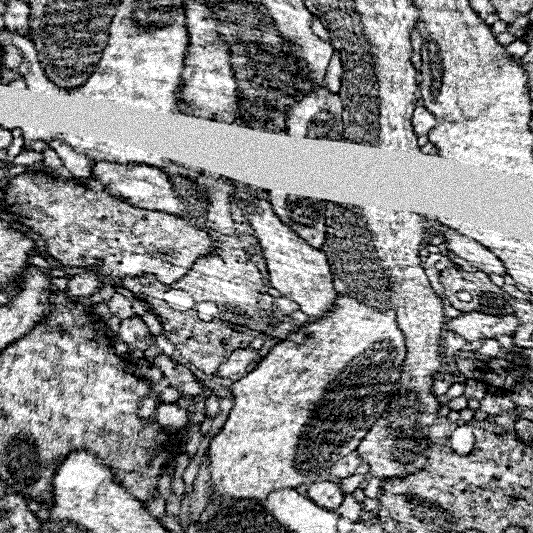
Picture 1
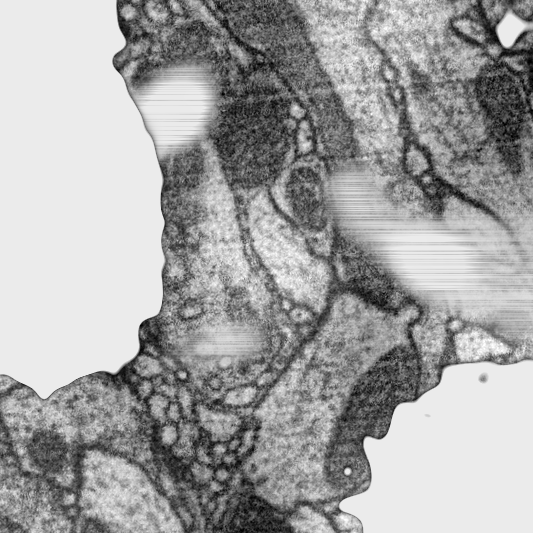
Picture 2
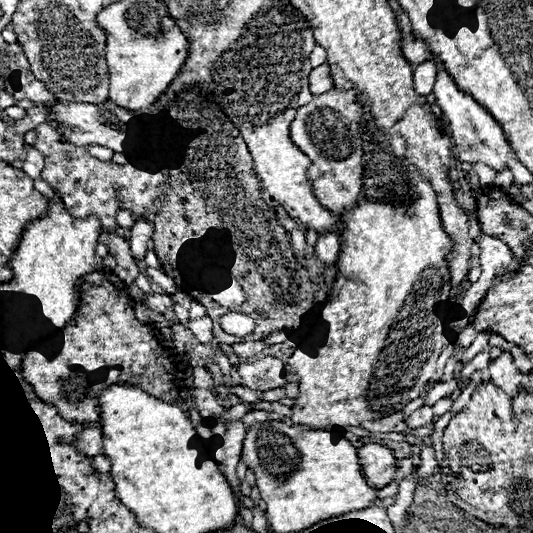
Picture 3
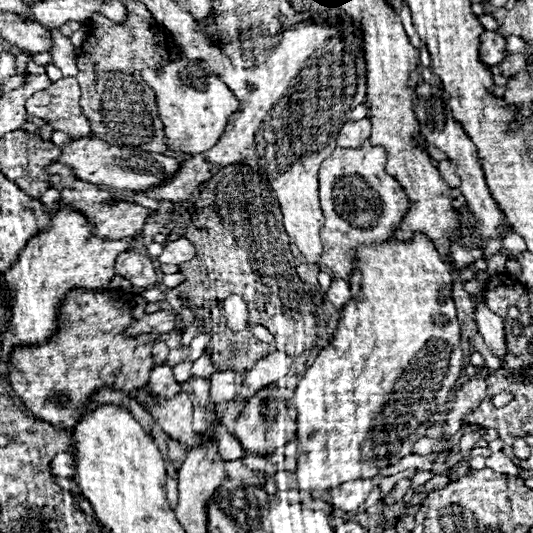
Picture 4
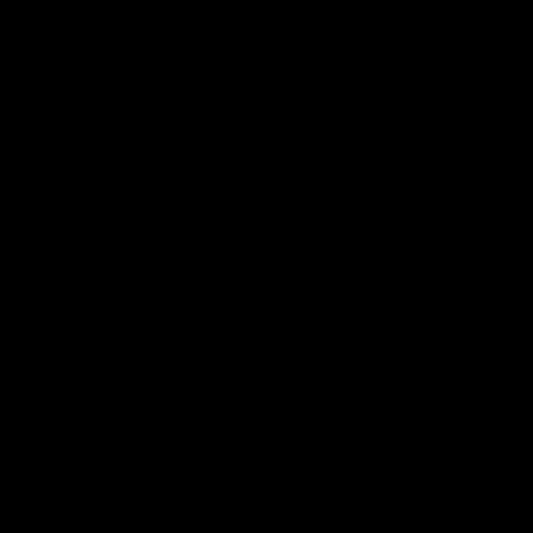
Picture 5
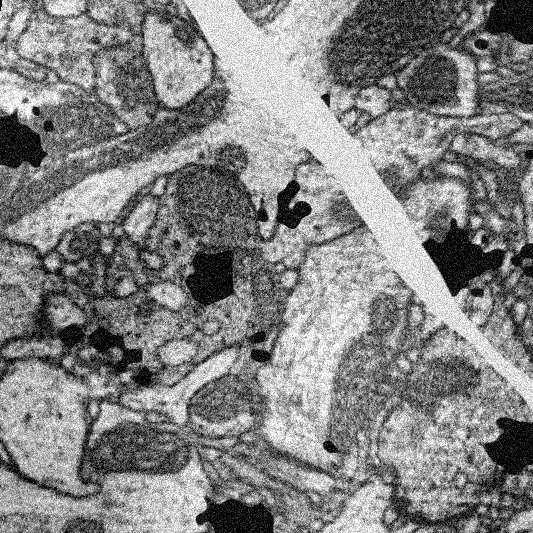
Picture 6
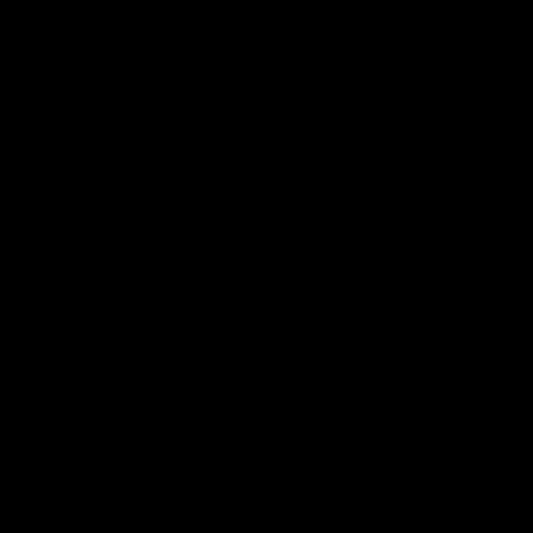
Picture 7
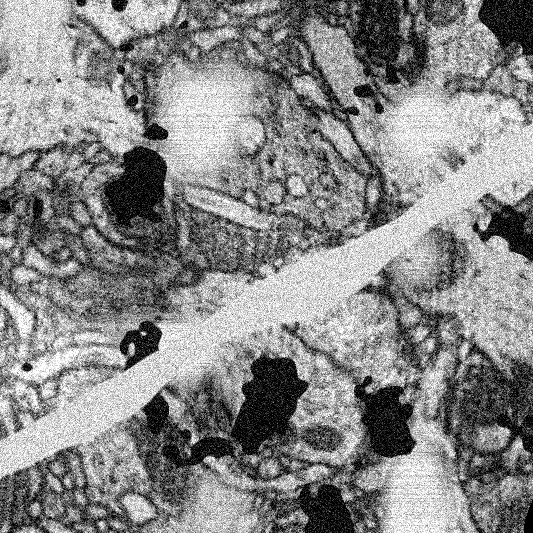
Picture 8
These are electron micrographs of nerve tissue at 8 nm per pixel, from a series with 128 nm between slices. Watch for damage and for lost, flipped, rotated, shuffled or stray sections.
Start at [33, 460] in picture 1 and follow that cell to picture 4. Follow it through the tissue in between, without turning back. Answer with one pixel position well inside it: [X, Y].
[57, 382]

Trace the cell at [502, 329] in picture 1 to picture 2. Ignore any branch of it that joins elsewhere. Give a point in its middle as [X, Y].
[475, 346]

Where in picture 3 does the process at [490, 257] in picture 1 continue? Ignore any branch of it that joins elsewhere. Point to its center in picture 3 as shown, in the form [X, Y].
[475, 134]

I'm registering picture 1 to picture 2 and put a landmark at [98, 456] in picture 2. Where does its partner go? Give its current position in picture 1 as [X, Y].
[67, 449]

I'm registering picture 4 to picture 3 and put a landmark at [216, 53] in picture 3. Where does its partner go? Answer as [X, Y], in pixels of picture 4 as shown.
[263, 106]

